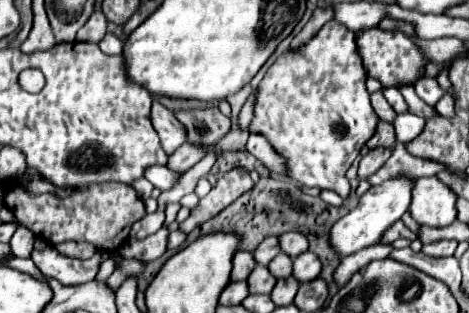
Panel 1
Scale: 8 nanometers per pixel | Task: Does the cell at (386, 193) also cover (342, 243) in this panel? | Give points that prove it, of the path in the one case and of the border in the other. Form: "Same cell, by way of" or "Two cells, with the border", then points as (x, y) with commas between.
Same cell, by way of (369, 219)

